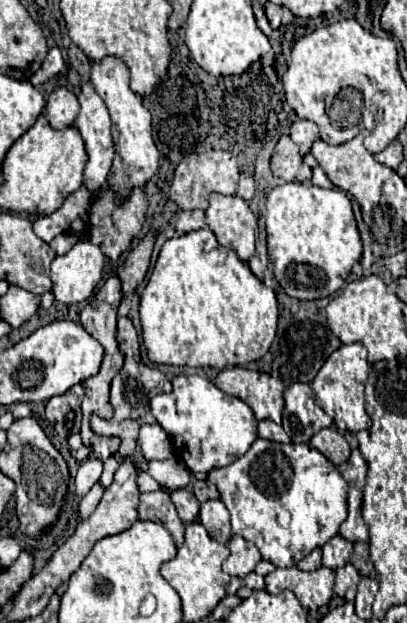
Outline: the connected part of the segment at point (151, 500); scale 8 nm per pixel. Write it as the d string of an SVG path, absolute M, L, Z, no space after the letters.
M167 490L139 494L139 518L161 522L171 532L175 546L179 548L183 544L183 522L179 520Z

